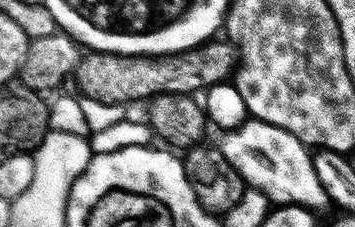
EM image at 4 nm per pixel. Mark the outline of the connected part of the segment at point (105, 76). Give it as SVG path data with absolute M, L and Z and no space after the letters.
M214 39L208 44L206 44L204 47L194 50L190 55L181 55L178 56L176 59L150 59L147 57L120 57L119 55L115 55L114 53L99 53L94 52L92 54L93 58L88 58L87 61L87 69L89 65L89 92L88 96L90 98L93 98L95 100L99 101L105 101L107 104L113 104L113 105L123 105L126 107L133 107L133 104L136 103L136 101L142 101L142 103L147 103L151 101L154 97L162 97L164 93L167 95L183 95L184 97L190 96L190 95L201 95L201 92L204 91L204 89L213 89L216 87L221 87L226 84L234 76L235 70L238 68L239 65L239 52L237 53L237 49L235 46L232 45L229 41L221 41L222 39Z

